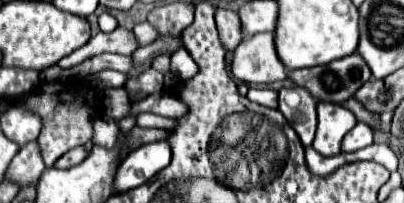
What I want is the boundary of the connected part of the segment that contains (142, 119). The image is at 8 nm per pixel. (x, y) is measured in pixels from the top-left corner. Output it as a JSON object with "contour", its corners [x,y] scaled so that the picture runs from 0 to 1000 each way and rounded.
{"contour":[[[339,562],[334,571],[334,621],[349,621],[349,631],[408,631],[408,640],[423,640],[438,621],[438,601],[428,581],[408,581],[408,571],[389,571],[389,562]]]}

